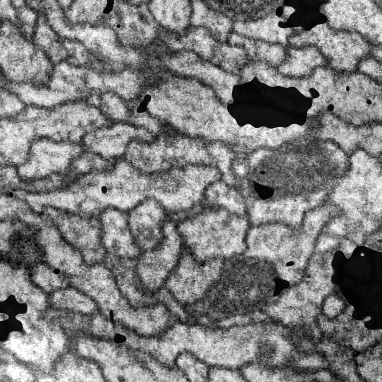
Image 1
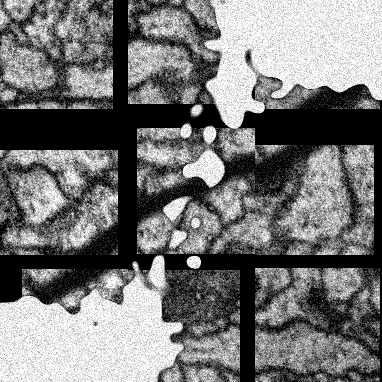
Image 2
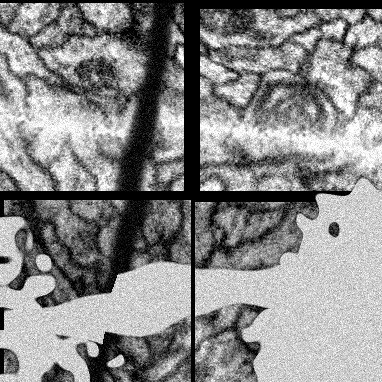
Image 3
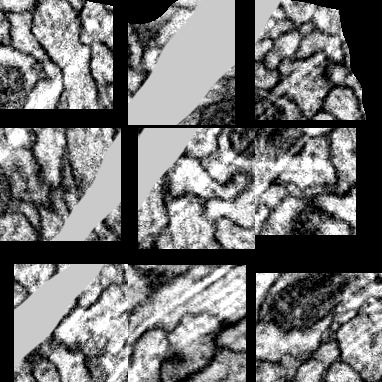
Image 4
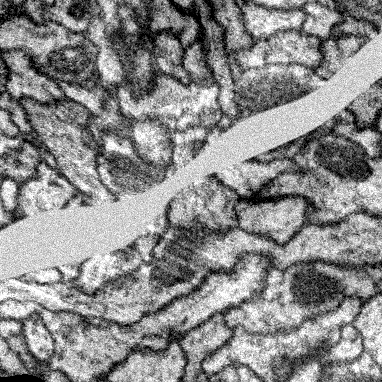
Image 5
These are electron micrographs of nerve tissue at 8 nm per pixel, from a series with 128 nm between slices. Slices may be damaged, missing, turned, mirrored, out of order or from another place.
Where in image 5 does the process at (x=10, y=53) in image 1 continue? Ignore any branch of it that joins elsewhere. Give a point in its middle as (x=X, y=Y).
(x=59, y=124)

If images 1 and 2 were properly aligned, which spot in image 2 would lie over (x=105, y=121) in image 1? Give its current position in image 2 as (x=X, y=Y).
(x=103, y=156)

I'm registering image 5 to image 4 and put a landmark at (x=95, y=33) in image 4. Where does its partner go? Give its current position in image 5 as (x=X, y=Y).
(x=167, y=28)

